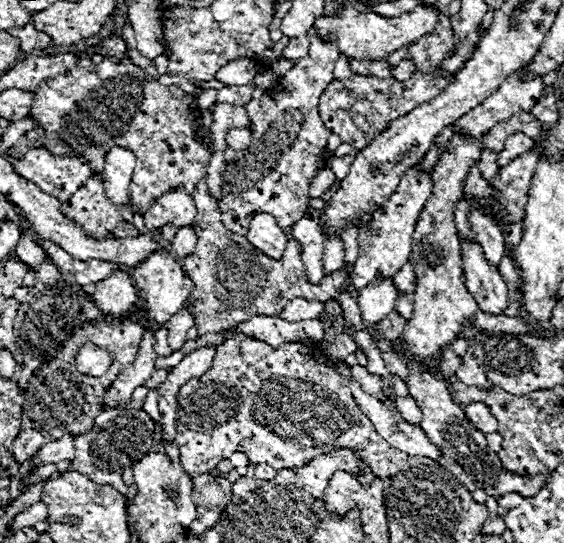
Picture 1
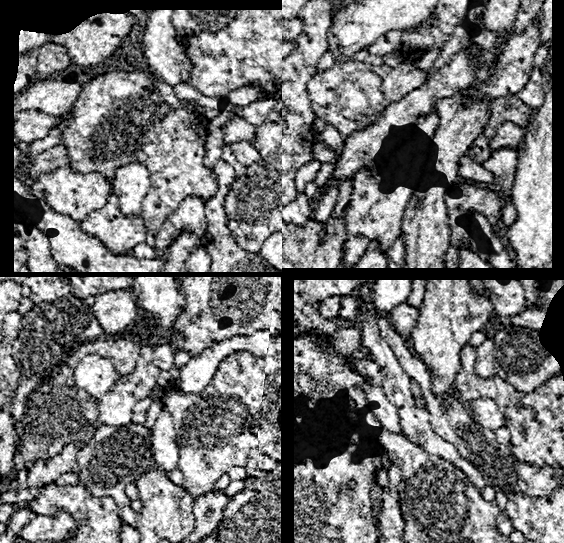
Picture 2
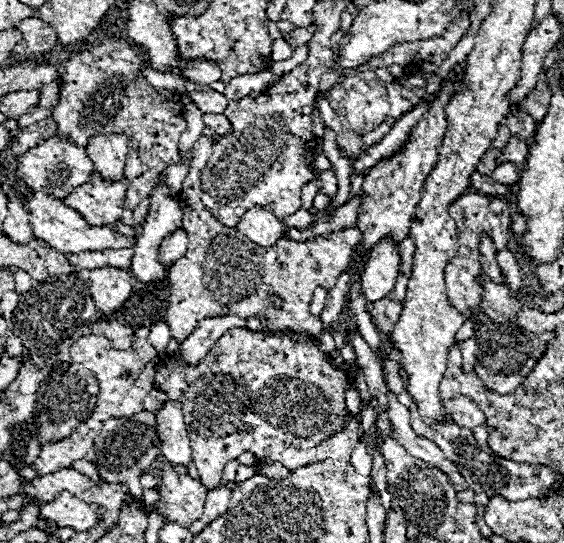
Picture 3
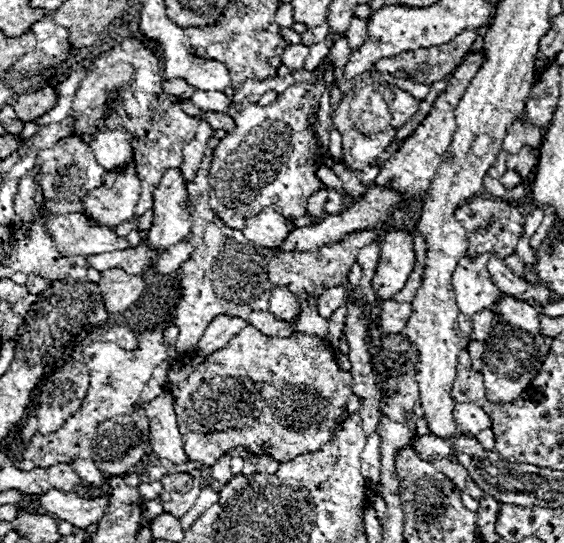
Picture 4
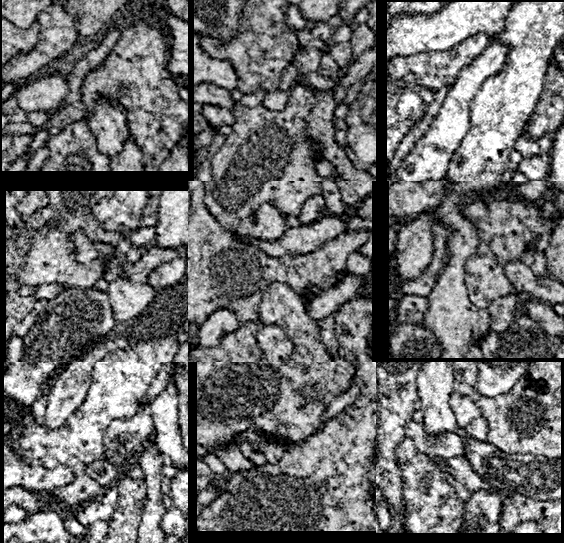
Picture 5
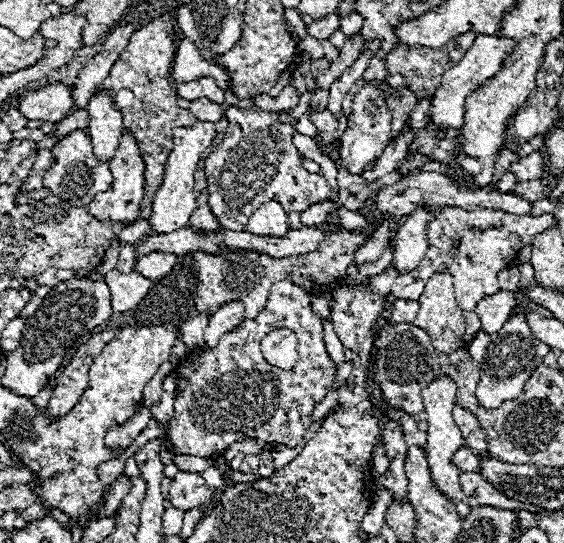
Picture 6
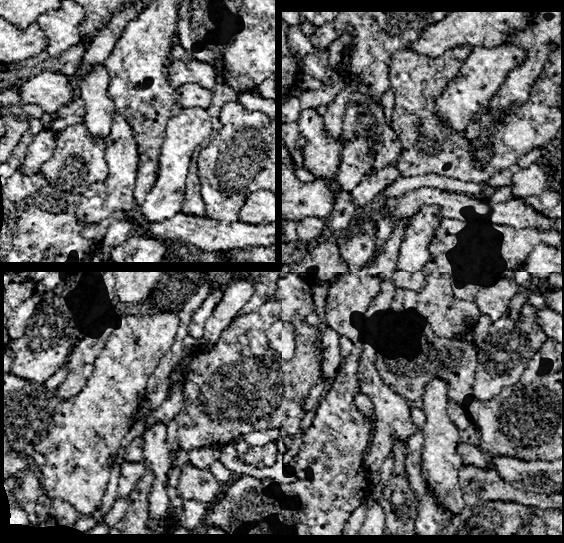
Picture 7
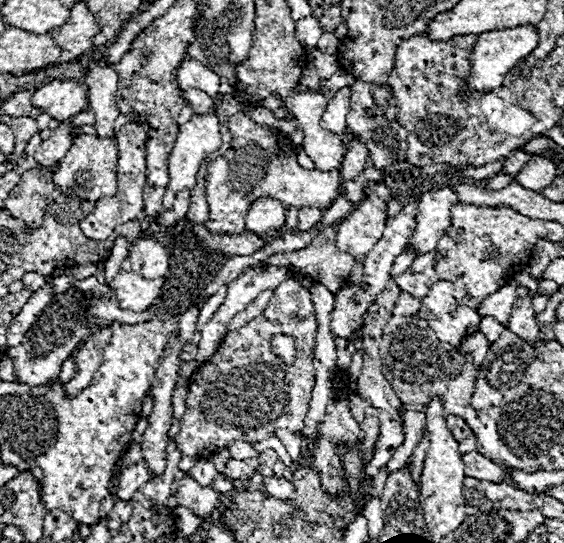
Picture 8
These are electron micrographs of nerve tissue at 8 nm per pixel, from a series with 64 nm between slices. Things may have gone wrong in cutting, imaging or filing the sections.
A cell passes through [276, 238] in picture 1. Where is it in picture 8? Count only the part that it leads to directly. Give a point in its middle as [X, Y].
[267, 216]

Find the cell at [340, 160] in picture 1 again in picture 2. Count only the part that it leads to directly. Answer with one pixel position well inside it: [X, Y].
[325, 155]

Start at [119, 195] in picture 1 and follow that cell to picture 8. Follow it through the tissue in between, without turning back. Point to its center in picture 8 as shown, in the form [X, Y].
[102, 80]

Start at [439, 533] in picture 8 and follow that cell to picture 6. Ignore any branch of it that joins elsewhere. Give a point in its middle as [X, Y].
[439, 398]

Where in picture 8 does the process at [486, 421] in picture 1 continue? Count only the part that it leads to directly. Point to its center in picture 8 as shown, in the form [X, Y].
[459, 428]

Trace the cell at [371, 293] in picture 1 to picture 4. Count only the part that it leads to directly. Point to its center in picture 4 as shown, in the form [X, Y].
[397, 261]

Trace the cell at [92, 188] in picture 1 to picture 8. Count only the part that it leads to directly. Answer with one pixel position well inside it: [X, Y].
[128, 205]

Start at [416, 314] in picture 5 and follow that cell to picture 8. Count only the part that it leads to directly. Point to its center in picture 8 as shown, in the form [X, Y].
[406, 306]

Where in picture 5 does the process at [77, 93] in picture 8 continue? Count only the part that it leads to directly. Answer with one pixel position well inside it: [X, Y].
[43, 96]

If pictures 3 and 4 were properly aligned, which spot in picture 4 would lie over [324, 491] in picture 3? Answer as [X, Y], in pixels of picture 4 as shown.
[316, 487]

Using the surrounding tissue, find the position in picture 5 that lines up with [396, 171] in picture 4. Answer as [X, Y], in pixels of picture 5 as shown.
[406, 173]

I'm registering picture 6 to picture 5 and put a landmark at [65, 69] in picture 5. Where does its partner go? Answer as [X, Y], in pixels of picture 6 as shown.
[64, 79]

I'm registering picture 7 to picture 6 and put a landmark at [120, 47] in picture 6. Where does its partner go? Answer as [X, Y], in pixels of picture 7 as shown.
[113, 37]

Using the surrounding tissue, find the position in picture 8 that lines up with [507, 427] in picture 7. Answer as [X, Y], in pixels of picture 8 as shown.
[510, 435]

